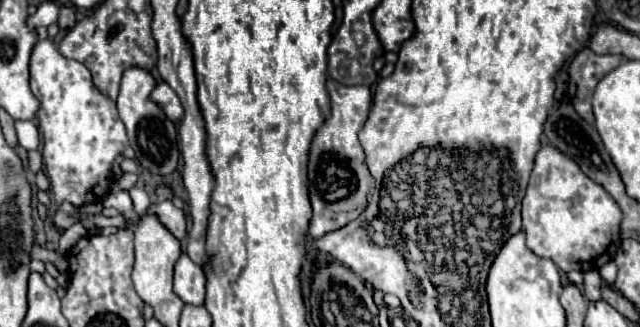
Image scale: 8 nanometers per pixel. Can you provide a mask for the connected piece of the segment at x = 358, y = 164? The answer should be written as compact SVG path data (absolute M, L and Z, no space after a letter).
M327 78L327 92L331 98L331 116L315 132L307 164L307 186L313 206L309 234L313 238L355 220L365 210L375 188L373 176L365 164L365 152L359 142L359 132L369 118L373 94L367 86L345 86L333 78Z

